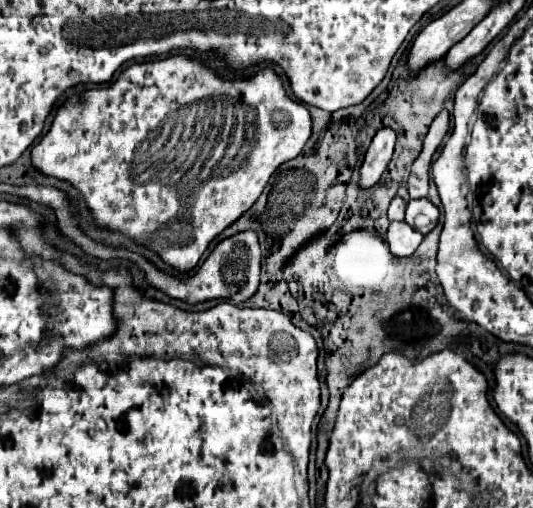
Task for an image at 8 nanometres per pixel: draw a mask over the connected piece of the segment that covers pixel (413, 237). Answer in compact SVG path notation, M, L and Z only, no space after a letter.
M391 222L387 232L387 242L395 256L399 258L411 256L419 248L421 240L423 240L423 234L411 228L407 222Z

